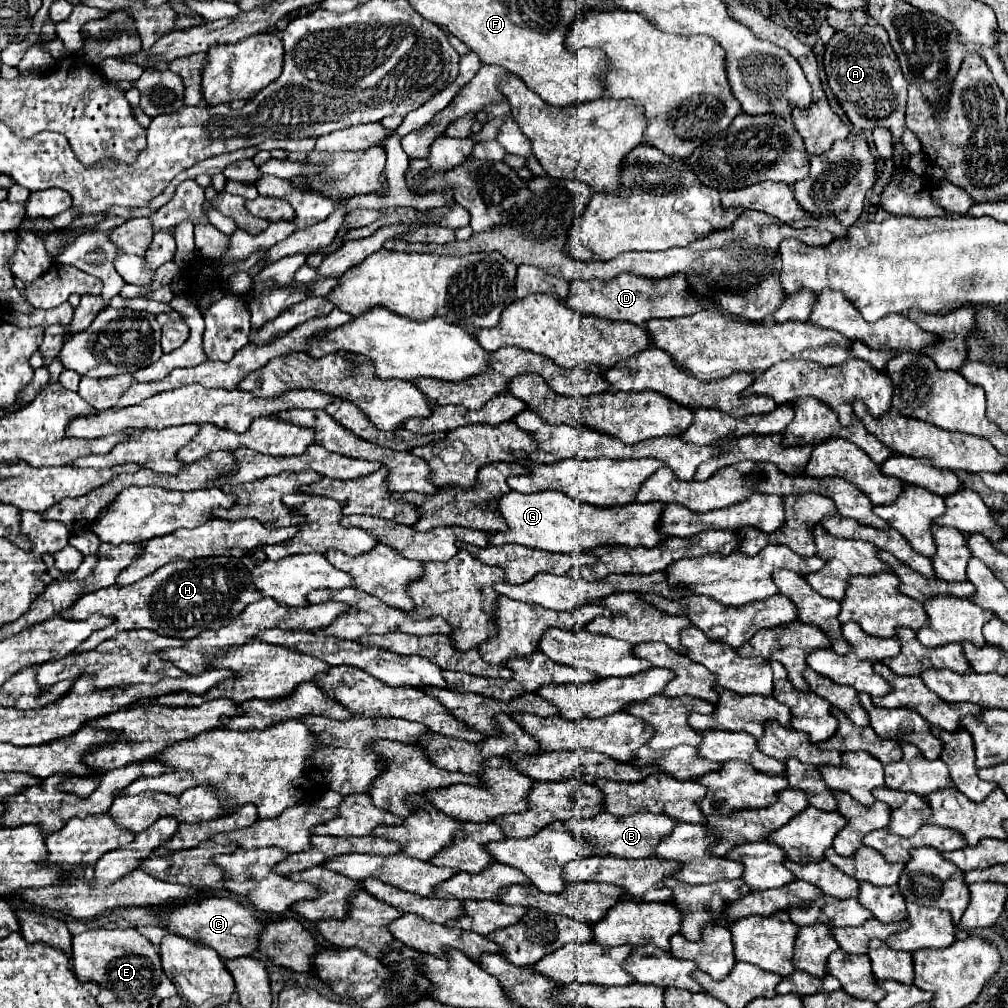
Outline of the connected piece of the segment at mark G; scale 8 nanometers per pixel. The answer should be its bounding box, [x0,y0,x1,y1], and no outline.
[489,490,667,554]

